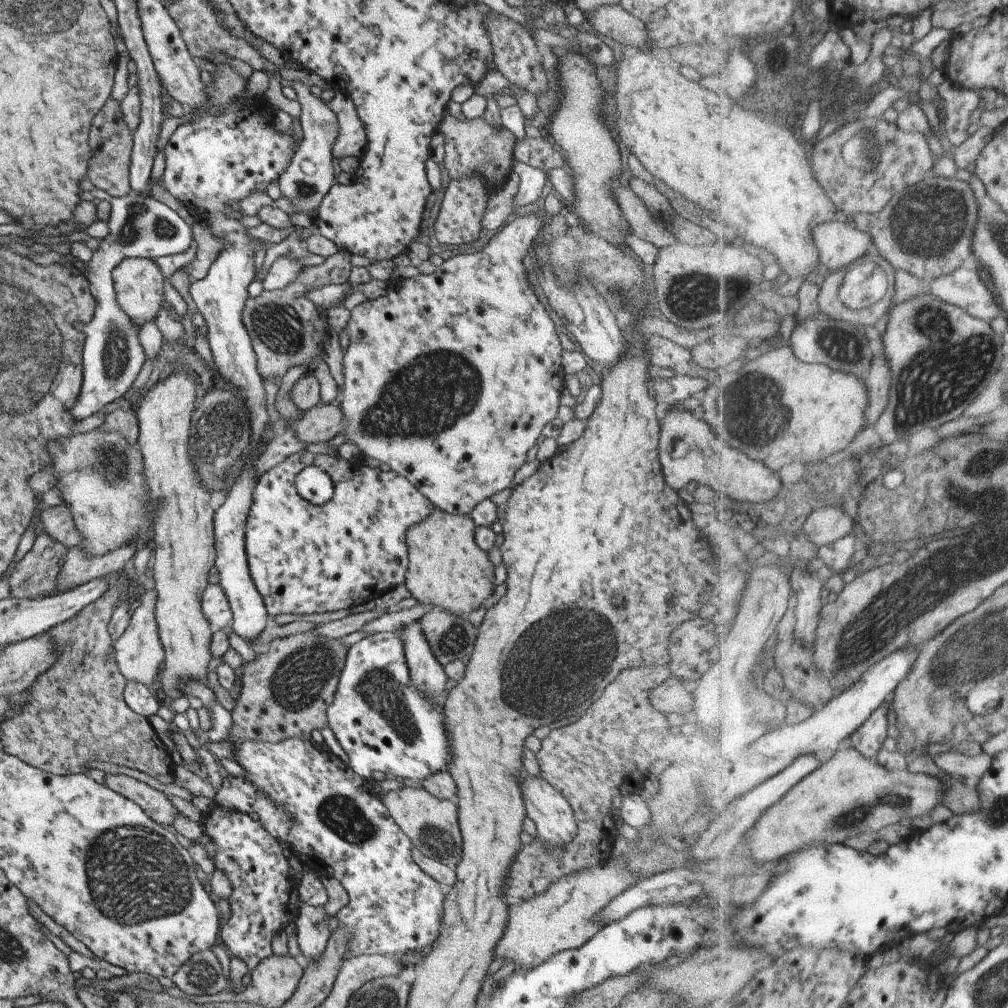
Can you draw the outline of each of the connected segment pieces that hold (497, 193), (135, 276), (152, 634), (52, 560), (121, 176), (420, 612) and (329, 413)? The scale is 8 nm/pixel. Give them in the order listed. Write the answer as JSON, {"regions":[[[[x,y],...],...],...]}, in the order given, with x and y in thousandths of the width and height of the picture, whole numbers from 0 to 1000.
{"regions":[[[[508,171],[502,179],[502,183],[496,188],[487,189],[484,197],[484,204],[478,216],[478,227],[480,231],[492,230],[494,226],[498,226],[513,211],[510,206],[510,194],[514,190],[516,185],[516,175]]],[[[123,256],[121,262],[111,268],[111,278],[115,286],[115,298],[121,308],[129,312],[129,317],[137,323],[143,323],[148,317],[154,317],[163,299],[163,274],[152,257]]],[[[146,585],[138,595],[139,601],[131,608],[130,615],[123,628],[113,637],[112,646],[114,647],[115,659],[127,676],[140,677],[148,681],[157,677],[164,652],[157,620],[155,619],[155,611],[153,611],[156,585]]],[[[46,528],[37,532],[32,544],[17,558],[11,566],[8,577],[10,583],[9,592],[18,593],[18,595],[42,595],[52,590],[58,590],[56,577],[58,577],[58,570],[62,565],[62,562],[63,562],[65,550],[67,550],[67,544],[60,540],[60,538],[56,538]]],[[[108,96],[101,109],[91,119],[88,141],[93,155],[89,157],[86,175],[95,187],[115,195],[122,195],[129,191],[129,162],[132,148],[132,131],[121,118],[119,102]]],[[[415,598],[415,601],[411,601],[411,603],[407,603],[407,605],[393,605],[393,607],[391,607],[390,604],[386,604],[383,606],[383,609],[379,609],[379,611],[375,611],[375,613],[371,613],[369,617],[365,617],[359,625],[363,627],[363,629],[369,630],[371,628],[393,628],[393,625],[401,625],[401,623],[405,623],[407,619],[416,617],[422,608],[426,607],[429,603],[428,601]]],[[[329,398],[303,407],[293,421],[294,433],[302,440],[326,438],[341,427],[343,417],[337,399]]]]}

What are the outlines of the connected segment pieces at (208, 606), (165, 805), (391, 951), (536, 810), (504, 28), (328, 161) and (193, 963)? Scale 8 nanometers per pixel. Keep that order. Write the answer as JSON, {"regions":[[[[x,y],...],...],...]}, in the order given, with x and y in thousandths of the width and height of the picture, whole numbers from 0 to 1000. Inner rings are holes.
{"regions":[[[[207,579],[202,584],[199,601],[212,627],[228,623],[231,607],[218,579]]],[[[107,767],[103,772],[103,778],[115,788],[124,790],[127,794],[131,794],[133,798],[137,798],[145,806],[145,810],[149,813],[153,813],[155,817],[171,819],[173,812],[179,810],[179,806],[168,795],[167,790],[144,776],[126,769]]],[[[285,732],[281,735],[276,735],[276,738],[268,738],[268,736],[264,735],[254,735],[254,734],[234,734],[234,736],[228,736],[228,738],[232,738],[230,742],[232,742],[232,748],[235,750],[235,755],[238,759],[240,759],[240,764],[242,764],[242,772],[234,772],[234,770],[226,769],[224,772],[222,772],[220,776],[219,782],[214,787],[213,792],[211,793],[213,795],[213,798],[218,802],[224,802],[224,804],[234,804],[234,806],[240,806],[240,808],[247,808],[251,811],[256,811],[258,817],[274,832],[277,833],[277,835],[284,835],[286,837],[286,841],[288,841],[288,847],[292,848],[296,853],[300,853],[302,851],[302,857],[304,857],[304,853],[308,853],[310,855],[310,849],[312,849],[312,853],[313,855],[319,855],[319,857],[324,857],[331,863],[331,871],[339,877],[341,880],[341,883],[345,886],[346,893],[345,897],[335,905],[333,908],[333,911],[335,911],[335,919],[337,921],[345,921],[347,925],[349,925],[349,931],[345,933],[345,940],[347,940],[347,948],[357,948],[357,947],[391,947],[394,949],[401,948],[401,946],[407,946],[407,944],[419,944],[419,942],[424,942],[426,938],[433,933],[433,930],[435,929],[436,923],[438,922],[438,916],[437,916],[437,905],[438,905],[438,893],[440,893],[440,889],[438,889],[438,883],[437,883],[437,877],[434,875],[431,875],[427,869],[425,869],[412,855],[409,853],[409,841],[411,840],[409,837],[409,834],[405,829],[403,829],[402,825],[399,825],[399,822],[393,817],[393,814],[391,812],[389,812],[389,809],[387,806],[385,806],[385,802],[381,800],[381,797],[378,795],[377,791],[370,785],[369,783],[369,775],[366,775],[362,772],[359,772],[358,770],[355,770],[350,764],[349,761],[341,757],[337,754],[337,752],[334,749],[331,749],[327,746],[327,744],[321,740],[314,739],[310,734],[302,734],[297,732]]],[[[521,764],[516,772],[516,786],[518,786],[523,811],[527,812],[533,819],[533,832],[554,843],[562,843],[562,839],[569,833],[567,829],[571,829],[571,812],[560,789],[556,788],[548,778],[544,778],[538,769],[526,770]]],[[[492,12],[480,16],[480,26],[482,26],[484,38],[486,38],[486,44],[488,44],[488,52],[490,52],[488,62],[490,62],[494,71],[507,81],[507,86],[513,87],[516,85],[518,90],[528,91],[531,94],[542,91],[544,79],[542,79],[540,67],[538,67],[539,58],[523,28]]],[[[291,80],[289,82],[299,104],[297,119],[301,138],[286,167],[277,175],[276,183],[279,194],[286,196],[288,204],[295,211],[310,210],[310,208],[314,209],[323,191],[334,181],[333,174],[331,174],[331,163],[329,163],[329,145],[335,137],[335,117],[319,98],[308,92],[304,83]]],[[[209,941],[192,946],[187,954],[179,958],[170,971],[187,988],[214,986],[226,976],[220,957]]]]}

